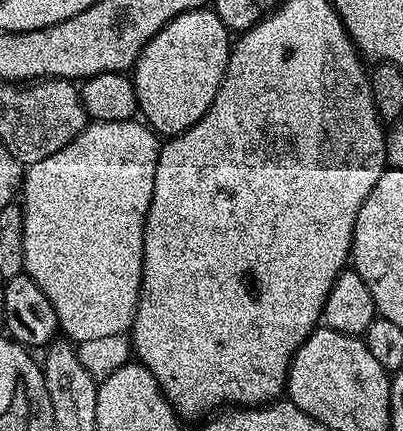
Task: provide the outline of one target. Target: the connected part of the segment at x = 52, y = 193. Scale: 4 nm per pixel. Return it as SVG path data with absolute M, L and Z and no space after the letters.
M140 120L107 123L93 121L86 124L85 130L63 151L55 151L55 155L47 155L47 159L39 159L39 163L28 166L24 170L23 180L19 186L19 204L23 215L23 259L25 272L51 299L51 307L55 307L55 315L60 332L70 342L80 343L87 339L100 339L106 335L128 334L133 324L133 316L137 310L137 300L141 294L141 276L143 275L143 235L145 234L145 216L151 207L151 195L155 191L155 167L159 148L158 134Z

